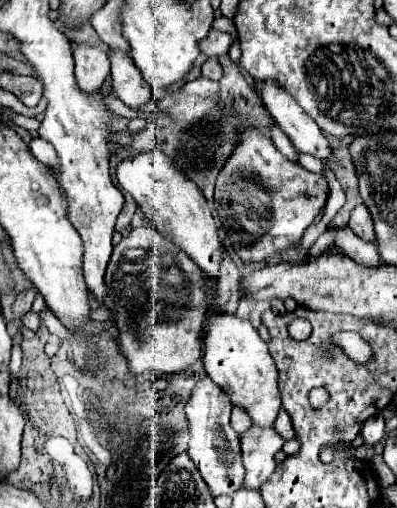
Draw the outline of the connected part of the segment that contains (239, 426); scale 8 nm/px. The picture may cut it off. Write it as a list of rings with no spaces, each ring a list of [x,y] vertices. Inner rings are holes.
[[[233,407],[233,413],[231,413],[231,427],[233,427],[235,433],[241,437],[241,435],[251,427],[251,419],[247,417],[245,411],[241,411],[239,407]]]

